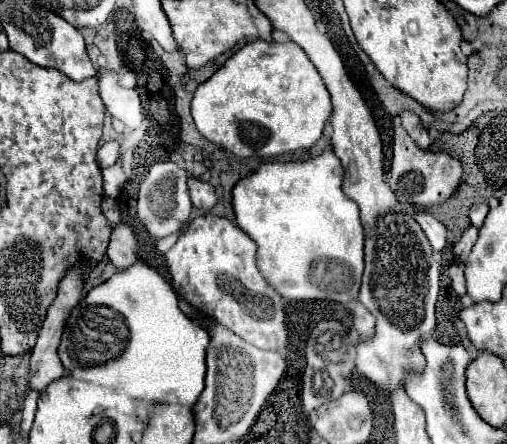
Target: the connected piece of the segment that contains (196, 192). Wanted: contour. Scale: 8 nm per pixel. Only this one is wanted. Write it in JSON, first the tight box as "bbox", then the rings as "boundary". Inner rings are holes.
{"bbox":[188,177,216,209],"boundary":[[[188,177],[188,191],[190,191],[190,199],[194,203],[194,207],[200,209],[212,209],[216,205],[216,193],[212,189],[210,183],[204,183],[196,177]]]}

